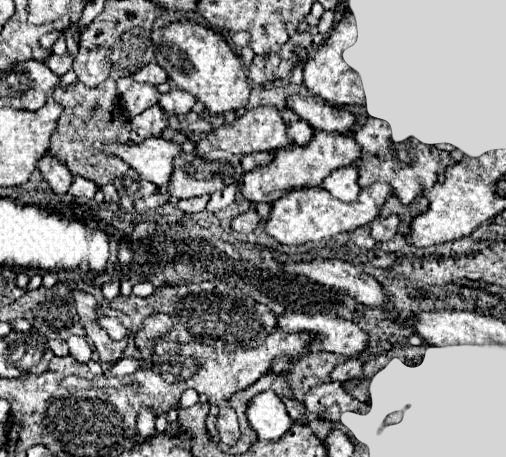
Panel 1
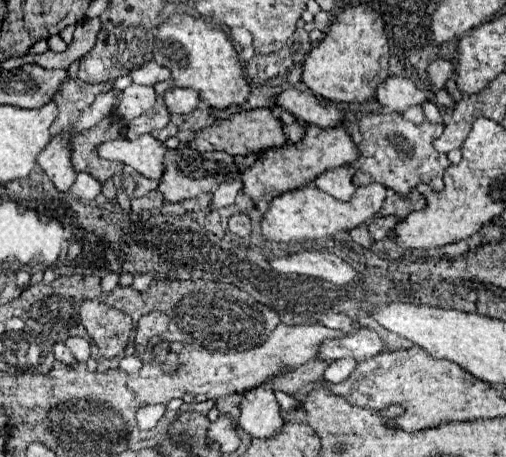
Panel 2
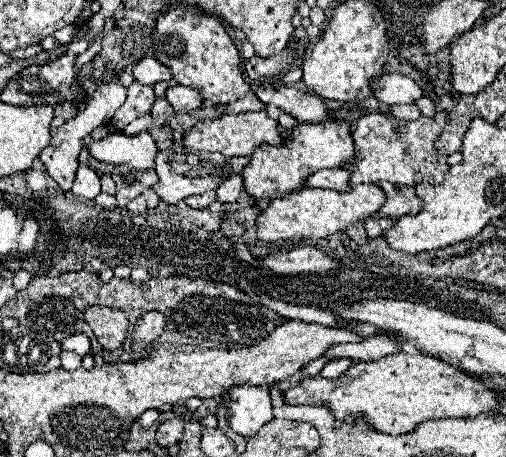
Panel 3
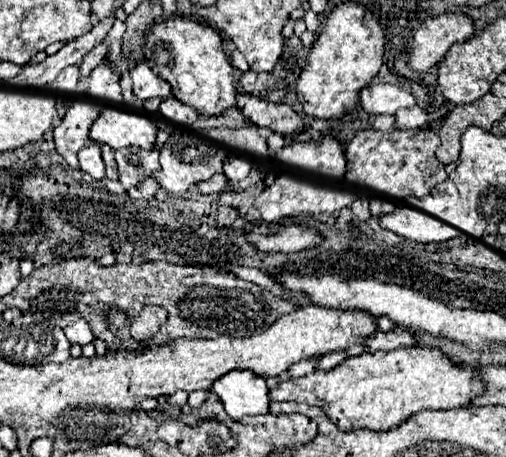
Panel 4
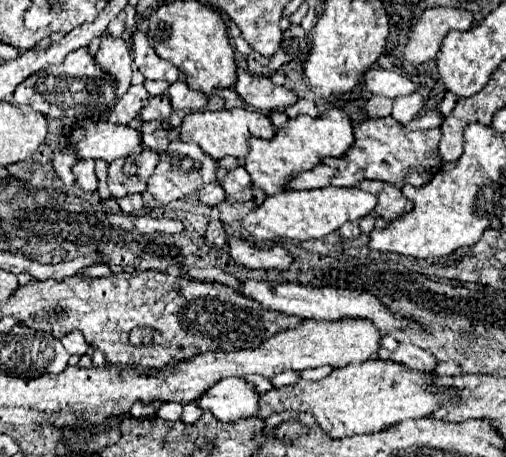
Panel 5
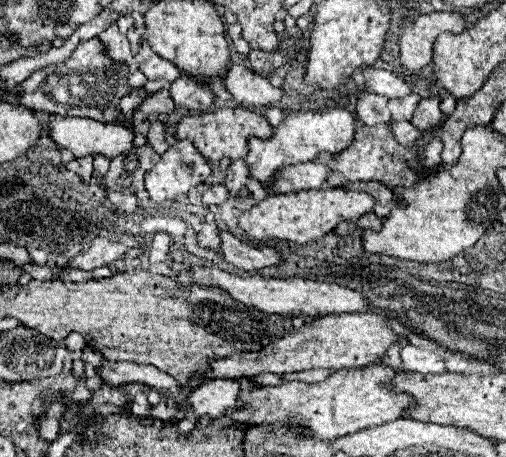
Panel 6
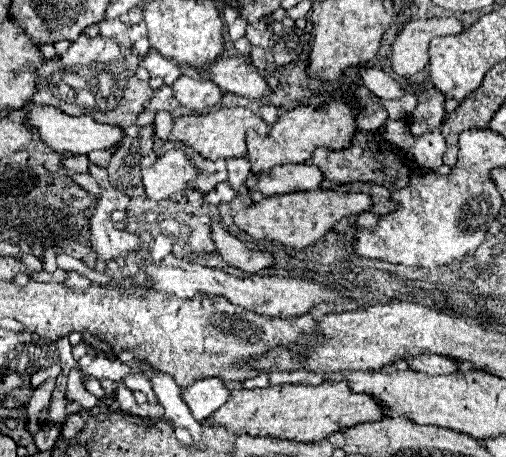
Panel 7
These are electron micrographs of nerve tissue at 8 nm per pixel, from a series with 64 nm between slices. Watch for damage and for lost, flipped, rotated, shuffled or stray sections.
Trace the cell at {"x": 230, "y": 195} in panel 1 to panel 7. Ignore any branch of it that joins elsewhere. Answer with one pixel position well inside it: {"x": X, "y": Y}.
{"x": 239, "y": 169}

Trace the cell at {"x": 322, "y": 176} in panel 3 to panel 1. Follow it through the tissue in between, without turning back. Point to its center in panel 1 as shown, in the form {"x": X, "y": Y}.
{"x": 343, "y": 185}

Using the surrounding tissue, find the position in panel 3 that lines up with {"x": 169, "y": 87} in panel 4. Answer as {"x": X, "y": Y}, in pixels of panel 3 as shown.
{"x": 174, "y": 72}

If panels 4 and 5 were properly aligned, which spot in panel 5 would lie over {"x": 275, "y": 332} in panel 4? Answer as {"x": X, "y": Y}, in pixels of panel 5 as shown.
{"x": 271, "y": 343}

